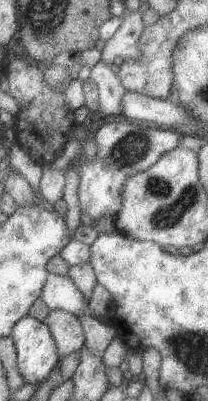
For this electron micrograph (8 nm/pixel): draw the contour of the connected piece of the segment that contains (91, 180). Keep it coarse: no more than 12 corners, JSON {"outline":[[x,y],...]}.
{"outline":[[119,114],[92,135],[79,165],[80,209],[122,209],[125,180],[180,145],[185,133]]}

